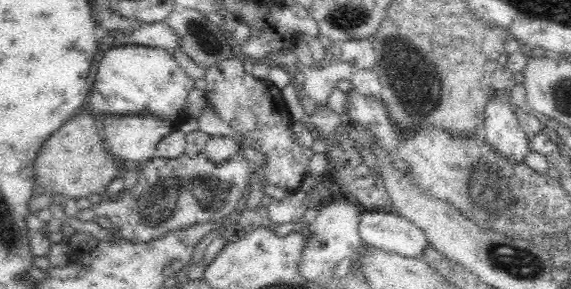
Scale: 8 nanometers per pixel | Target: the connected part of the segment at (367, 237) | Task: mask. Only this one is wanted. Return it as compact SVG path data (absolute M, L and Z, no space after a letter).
M362 211L358 216L358 235L364 245L406 257L419 258L429 245L421 228L394 211Z

